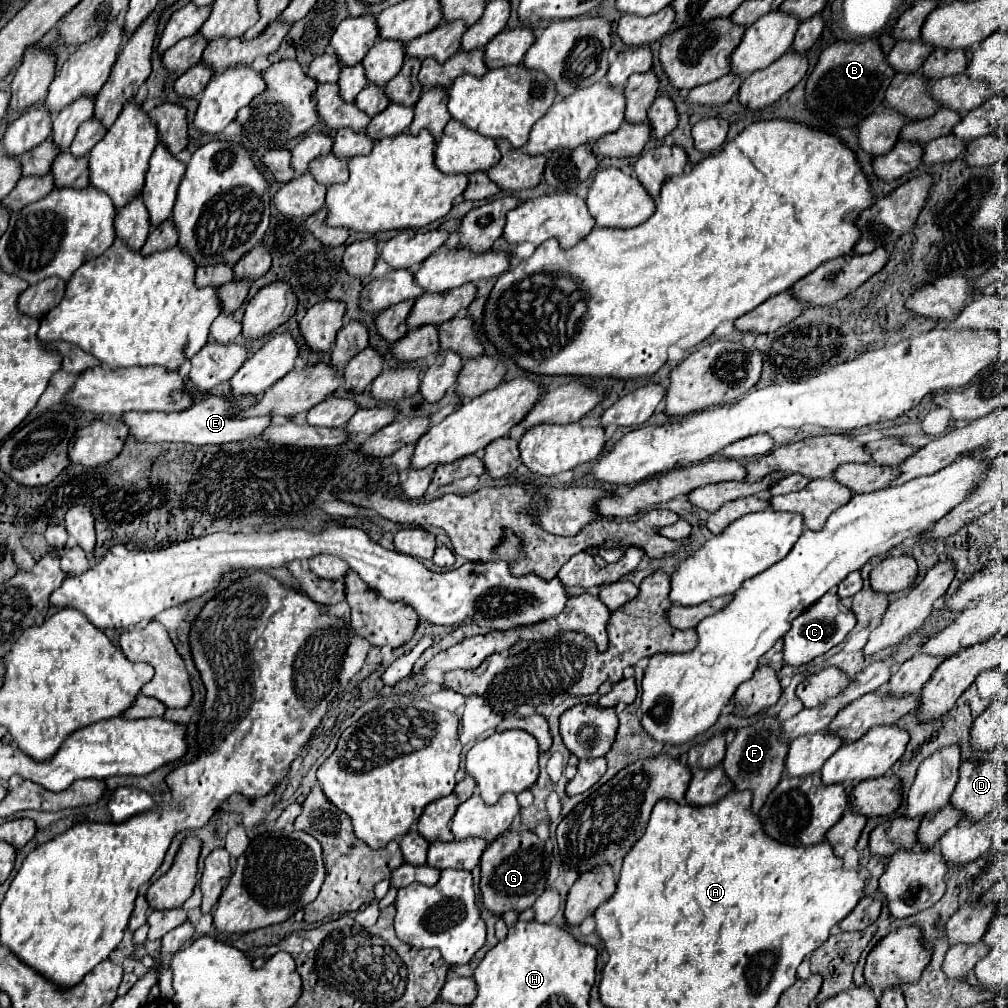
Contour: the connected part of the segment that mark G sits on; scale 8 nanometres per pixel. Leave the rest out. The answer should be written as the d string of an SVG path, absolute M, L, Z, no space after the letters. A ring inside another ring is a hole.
M511 828L485 848L479 868L483 904L495 916L503 916L507 910L523 912L525 908L531 908L533 902L543 894L549 876L549 856L545 852L545 842L539 840L531 830L517 832Z

